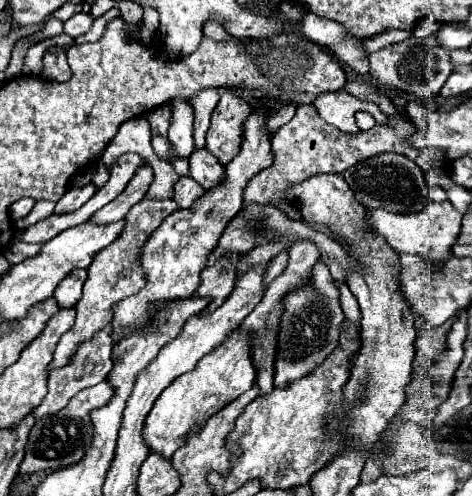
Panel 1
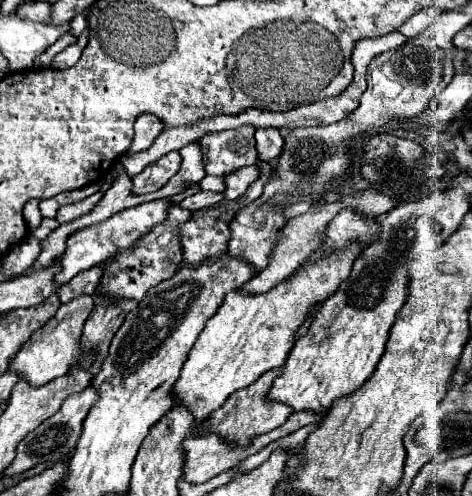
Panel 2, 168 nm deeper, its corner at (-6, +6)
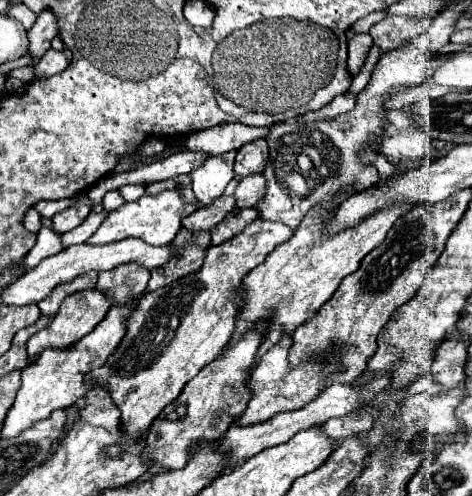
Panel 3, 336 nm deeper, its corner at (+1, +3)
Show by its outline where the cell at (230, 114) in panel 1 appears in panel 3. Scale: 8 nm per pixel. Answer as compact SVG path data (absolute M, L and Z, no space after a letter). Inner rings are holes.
M233 151L215 155L215 157L207 157L203 161L203 165L199 165L197 169L193 169L189 173L189 177L193 181L193 193L197 195L199 205L209 205L209 201L213 201L213 197L223 195L227 183L235 177L233 159L235 159Z

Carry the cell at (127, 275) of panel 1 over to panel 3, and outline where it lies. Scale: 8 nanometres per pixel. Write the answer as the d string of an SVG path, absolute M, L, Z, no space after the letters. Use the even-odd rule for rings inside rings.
M181 227L175 239L171 241L171 247L173 247L173 259L157 269L151 269L147 291L155 291L159 287L173 283L183 275L197 271L201 267L201 261L205 259L205 249L209 247L209 233L189 231Z

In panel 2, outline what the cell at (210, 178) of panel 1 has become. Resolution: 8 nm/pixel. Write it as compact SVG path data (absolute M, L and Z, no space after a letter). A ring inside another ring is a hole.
M246 166L236 170L234 174L228 174L228 178L224 178L226 182L226 192L224 198L226 200L236 200L244 194L244 190L260 176L260 170L256 170L256 166Z

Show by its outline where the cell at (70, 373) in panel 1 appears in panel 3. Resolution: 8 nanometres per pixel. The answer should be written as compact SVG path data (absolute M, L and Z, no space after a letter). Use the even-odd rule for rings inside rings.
M123 265L111 271L101 271L95 289L105 293L113 305L133 305L133 301L137 301L145 293L147 281L149 281L149 269L141 269L139 265Z

